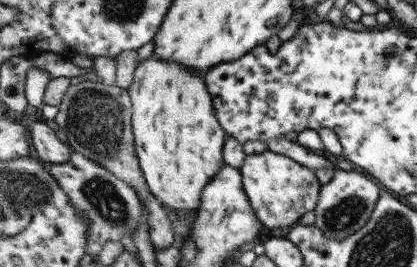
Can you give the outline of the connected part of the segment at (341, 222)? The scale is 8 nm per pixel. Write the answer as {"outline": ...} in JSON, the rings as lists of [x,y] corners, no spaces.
{"outline":[[[354,167],[351,171],[341,171],[337,168],[331,183],[322,187],[318,207],[315,210],[315,224],[326,237],[331,239],[347,239],[365,227],[374,210],[384,188],[367,173]]]}

